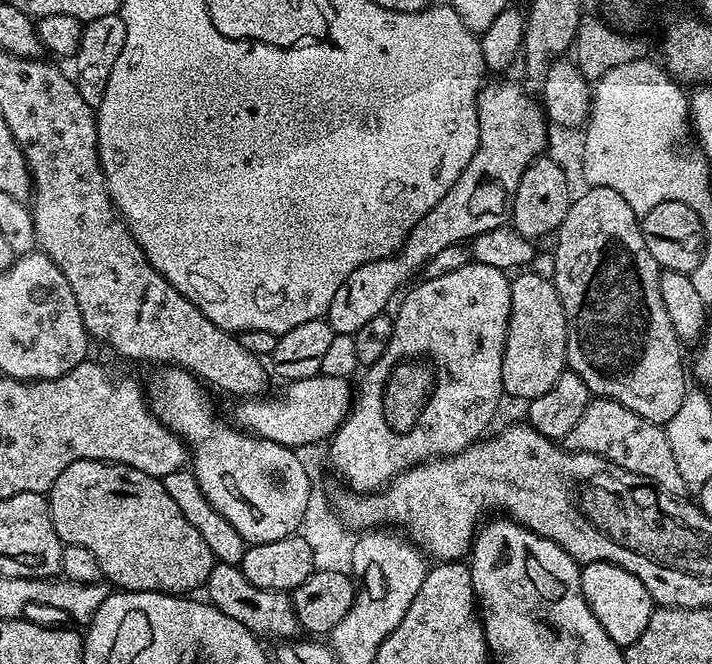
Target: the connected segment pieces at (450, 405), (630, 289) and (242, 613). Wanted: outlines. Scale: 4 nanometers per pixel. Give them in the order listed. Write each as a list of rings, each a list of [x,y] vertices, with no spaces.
[[[469,262],[462,265],[458,270],[450,270],[450,274],[442,274],[438,278],[430,278],[429,280],[421,279],[419,283],[420,285],[417,288],[409,287],[403,293],[403,296],[405,295],[404,301],[401,302],[400,309],[394,312],[390,346],[386,346],[386,350],[382,353],[382,358],[378,358],[378,362],[367,365],[365,372],[368,373],[365,374],[360,388],[358,384],[352,410],[348,413],[346,419],[340,423],[340,427],[332,433],[330,443],[327,445],[327,447],[329,446],[328,460],[332,463],[333,470],[348,483],[345,485],[354,492],[361,494],[379,492],[394,477],[399,476],[401,472],[405,472],[416,464],[423,464],[426,460],[434,460],[441,456],[452,456],[455,452],[461,452],[463,448],[469,448],[489,431],[489,429],[487,430],[488,423],[496,416],[496,399],[501,399],[504,396],[502,354],[506,346],[508,319],[510,318],[512,280],[509,273],[503,268]]]
[[[589,187],[587,191],[573,199],[572,205],[568,207],[566,218],[554,233],[556,261],[552,264],[550,279],[556,285],[562,302],[562,310],[566,314],[566,322],[568,323],[567,367],[574,374],[578,374],[578,378],[582,378],[582,382],[586,382],[589,393],[593,397],[613,400],[626,406],[626,410],[634,410],[634,414],[642,414],[642,418],[650,418],[650,422],[667,426],[670,418],[674,418],[674,414],[678,414],[678,406],[682,406],[682,398],[690,391],[690,384],[684,381],[684,360],[680,357],[681,341],[670,338],[666,306],[662,306],[662,294],[660,293],[662,269],[656,263],[654,254],[650,254],[650,250],[646,250],[646,238],[640,229],[640,220],[636,213],[630,210],[630,202],[626,202],[626,198],[622,198],[622,194],[618,194],[618,190]]]
[[[217,562],[210,570],[210,578],[206,585],[207,592],[207,603],[222,610],[226,618],[234,618],[234,622],[242,622],[246,630],[250,630],[256,637],[265,641],[287,642],[301,631],[291,595],[286,592],[262,590],[262,586],[254,586],[254,582],[250,582],[250,578],[246,578],[246,574],[242,574],[242,570],[237,565]]]

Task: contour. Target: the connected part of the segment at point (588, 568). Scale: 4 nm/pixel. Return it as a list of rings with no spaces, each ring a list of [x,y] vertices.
[[[590,562],[581,567],[580,585],[594,618],[602,622],[602,630],[606,630],[616,644],[633,644],[642,630],[646,630],[654,611],[654,601],[646,586],[638,582],[630,570],[622,570],[622,566],[614,566],[610,562]]]

